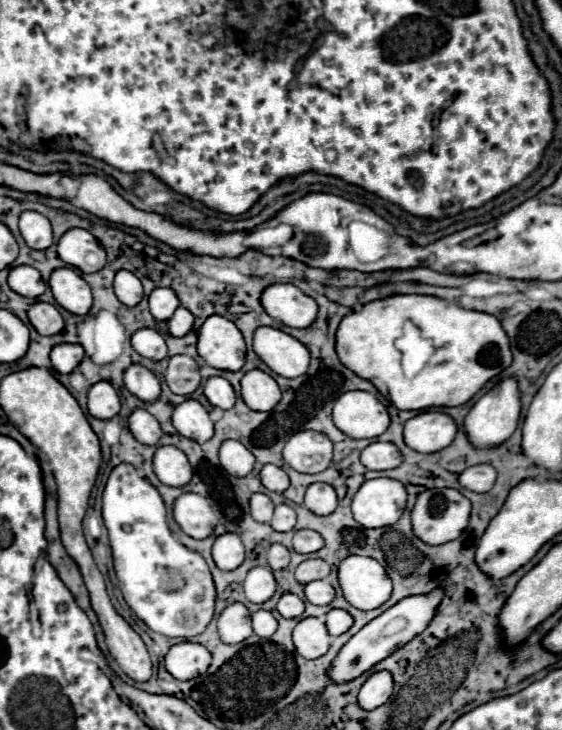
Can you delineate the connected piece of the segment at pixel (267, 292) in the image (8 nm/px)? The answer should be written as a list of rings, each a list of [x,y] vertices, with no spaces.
[[[272,284],[260,294],[262,308],[290,328],[308,328],[318,314],[316,302],[294,284]]]

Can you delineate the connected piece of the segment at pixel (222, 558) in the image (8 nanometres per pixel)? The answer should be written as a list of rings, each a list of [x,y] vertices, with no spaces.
[[[226,532],[216,538],[212,558],[220,570],[236,570],[244,562],[244,544],[238,534]]]

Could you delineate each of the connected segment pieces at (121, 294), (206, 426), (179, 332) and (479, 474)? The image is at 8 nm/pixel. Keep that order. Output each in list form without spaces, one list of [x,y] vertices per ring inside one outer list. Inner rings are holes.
[[[118,270],[114,278],[114,292],[118,300],[126,306],[134,306],[142,300],[142,284],[140,280],[128,272],[128,270]]]
[[[198,400],[182,402],[172,414],[174,428],[198,444],[210,440],[214,436],[214,424],[208,416],[208,410]]]
[[[180,306],[168,320],[168,330],[172,336],[186,336],[192,330],[192,326],[194,326],[194,316],[184,306]]]
[[[476,464],[460,474],[460,484],[472,492],[488,492],[494,486],[496,468],[490,464]]]

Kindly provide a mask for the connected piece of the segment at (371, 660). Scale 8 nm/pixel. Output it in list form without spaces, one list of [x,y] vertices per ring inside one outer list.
[[[434,588],[428,594],[416,594],[416,596],[408,596],[404,600],[400,600],[398,604],[394,604],[392,608],[388,608],[386,612],[382,612],[378,618],[374,618],[372,622],[368,622],[356,636],[350,638],[348,644],[344,644],[344,648],[338,652],[332,668],[330,668],[330,678],[334,682],[346,682],[346,680],[354,680],[360,674],[368,672],[374,664],[378,664],[380,660],[384,660],[386,656],[394,654],[398,648],[402,648],[406,642],[410,642],[412,638],[416,638],[418,634],[422,634],[426,630],[426,626],[432,622],[432,618],[438,612],[440,602],[444,600],[444,588]]]

